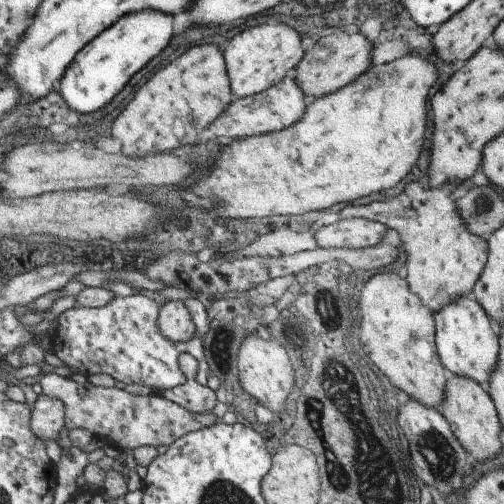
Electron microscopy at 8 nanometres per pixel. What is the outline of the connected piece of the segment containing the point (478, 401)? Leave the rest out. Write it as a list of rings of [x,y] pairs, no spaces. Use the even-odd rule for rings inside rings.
[[[448,374],[444,403],[439,408],[450,423],[454,436],[476,462],[486,462],[502,452],[499,416],[492,397],[476,381],[454,374]]]

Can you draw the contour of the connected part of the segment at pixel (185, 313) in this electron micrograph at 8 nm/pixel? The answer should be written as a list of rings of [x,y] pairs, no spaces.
[[[170,301],[164,304],[161,329],[168,338],[177,343],[185,343],[199,334],[197,322],[184,301]]]

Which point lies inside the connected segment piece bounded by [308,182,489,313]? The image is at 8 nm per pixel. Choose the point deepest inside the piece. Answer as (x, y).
(444, 260)

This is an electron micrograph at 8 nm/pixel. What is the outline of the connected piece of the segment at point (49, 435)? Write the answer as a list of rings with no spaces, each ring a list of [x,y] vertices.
[[[42,394],[33,408],[34,432],[45,441],[57,440],[67,426],[67,406],[61,398]]]

